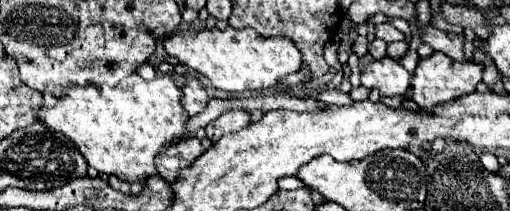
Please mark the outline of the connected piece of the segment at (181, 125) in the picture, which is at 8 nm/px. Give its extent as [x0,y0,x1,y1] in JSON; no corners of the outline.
[37,73,187,181]

